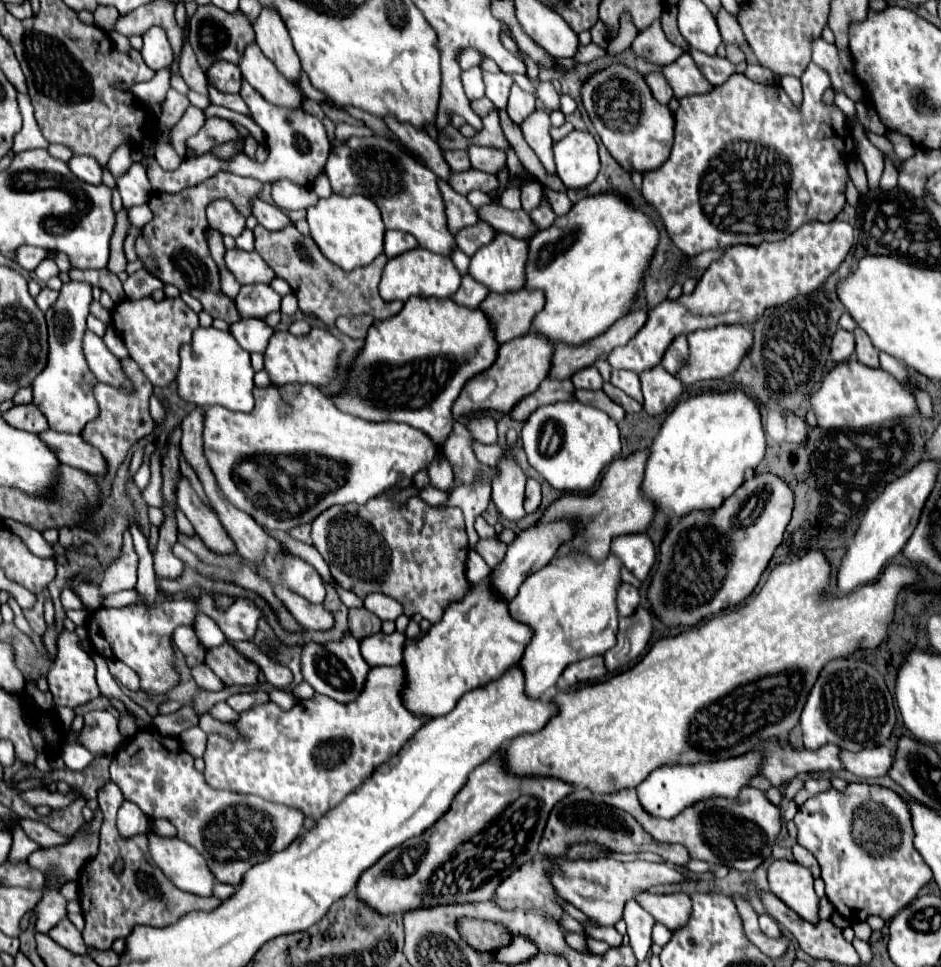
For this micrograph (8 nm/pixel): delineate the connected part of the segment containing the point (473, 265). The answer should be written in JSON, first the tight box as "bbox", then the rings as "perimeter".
{"bbox":[468,232,528,292],"perimeter":[[[498,232],[488,246],[472,256],[468,274],[486,284],[490,292],[512,292],[526,284],[526,260],[528,240]]]}

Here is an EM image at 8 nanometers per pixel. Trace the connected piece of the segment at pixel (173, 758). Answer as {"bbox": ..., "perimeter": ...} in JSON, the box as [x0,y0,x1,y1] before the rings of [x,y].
{"bbox":[110,728,304,886],"perimeter":[[[154,728],[140,730],[126,742],[126,748],[110,764],[110,776],[122,790],[124,800],[138,804],[152,820],[166,818],[174,824],[178,838],[192,844],[208,860],[218,882],[238,886],[252,866],[286,848],[304,828],[304,814],[296,808],[274,804],[260,796],[210,788],[180,742],[162,736]]]}

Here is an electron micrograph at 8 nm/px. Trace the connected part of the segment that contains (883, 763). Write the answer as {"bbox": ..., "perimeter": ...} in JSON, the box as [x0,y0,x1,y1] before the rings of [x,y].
{"bbox":[840,746,892,778],"perimeter":[[[886,746],[864,748],[860,752],[850,752],[850,750],[840,752],[840,762],[844,770],[852,772],[858,778],[886,776],[890,770],[890,760],[892,760],[892,754]]]}

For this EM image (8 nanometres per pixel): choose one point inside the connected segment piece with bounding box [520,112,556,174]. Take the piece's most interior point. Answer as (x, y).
(536, 128)

